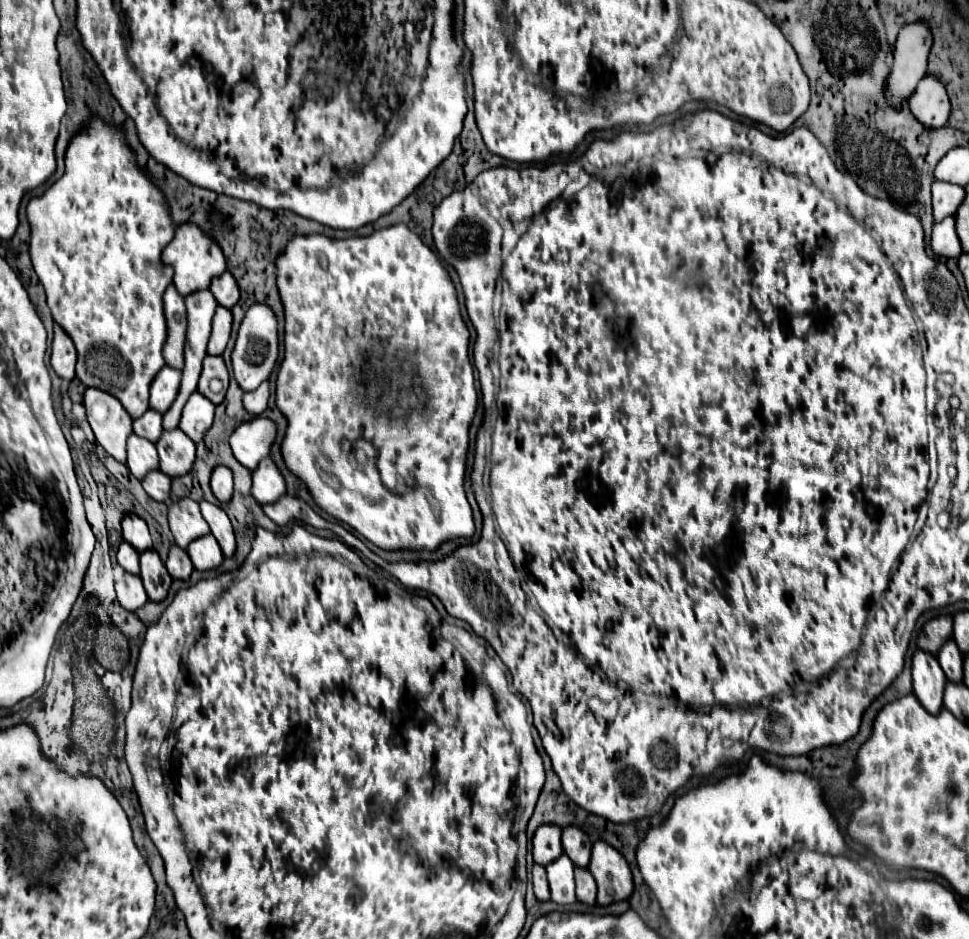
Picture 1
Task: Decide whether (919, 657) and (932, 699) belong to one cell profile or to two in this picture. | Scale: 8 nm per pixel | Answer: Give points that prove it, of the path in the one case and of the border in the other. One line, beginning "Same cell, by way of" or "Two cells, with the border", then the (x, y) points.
Same cell, by way of (930, 685)

